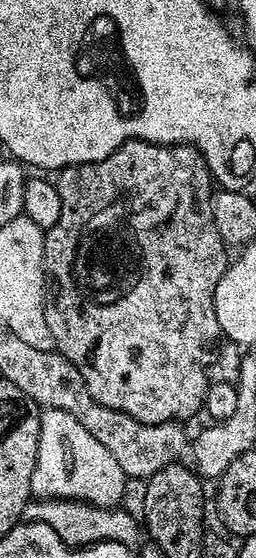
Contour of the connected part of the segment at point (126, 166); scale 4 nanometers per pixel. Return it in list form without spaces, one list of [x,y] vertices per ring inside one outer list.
[[[127,139],[121,147],[114,149],[114,153],[110,153],[110,157],[102,157],[102,161],[60,168],[54,182],[62,201],[62,214],[58,217],[58,225],[44,231],[44,270],[51,286],[52,283],[56,286],[56,311],[46,310],[46,325],[50,325],[55,350],[64,355],[78,373],[82,373],[86,389],[94,401],[110,409],[118,409],[143,423],[185,421],[203,405],[204,394],[208,391],[208,375],[218,350],[216,338],[219,340],[222,335],[214,313],[214,289],[230,262],[229,248],[212,220],[214,180],[208,171],[208,163],[191,145],[161,145]]]

